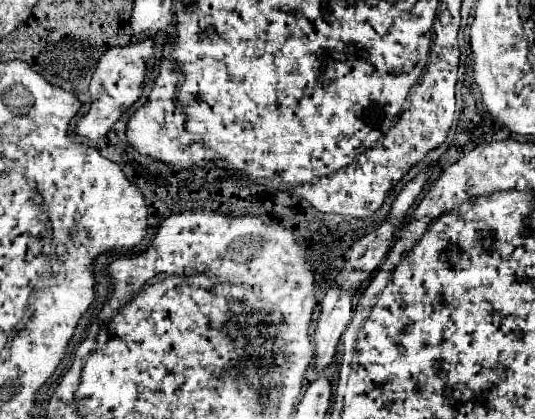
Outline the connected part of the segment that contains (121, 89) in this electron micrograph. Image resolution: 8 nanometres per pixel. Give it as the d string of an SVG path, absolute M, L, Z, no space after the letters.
M143 40L139 44L129 44L127 48L111 48L107 50L99 64L97 64L97 70L91 78L91 84L89 84L89 94L91 94L91 108L89 112L79 120L75 132L87 140L97 140L101 136L105 136L111 126L119 120L119 116L129 108L133 106L141 92L143 92L143 86L147 82L147 60L153 58L153 42L151 40Z

